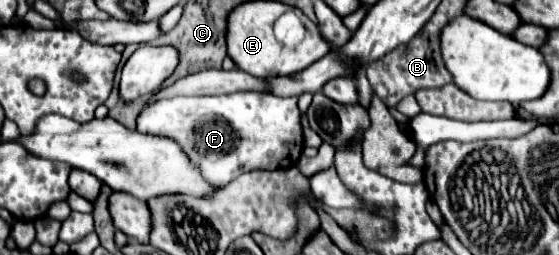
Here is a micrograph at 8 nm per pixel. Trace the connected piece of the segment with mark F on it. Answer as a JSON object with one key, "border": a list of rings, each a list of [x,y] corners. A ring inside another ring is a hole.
{"border":[[[261,92],[157,100],[139,114],[137,130],[177,140],[189,158],[199,164],[203,178],[217,186],[225,186],[251,170],[289,168],[299,160],[305,146],[297,98]],[[233,102],[237,104],[235,108]]]}

